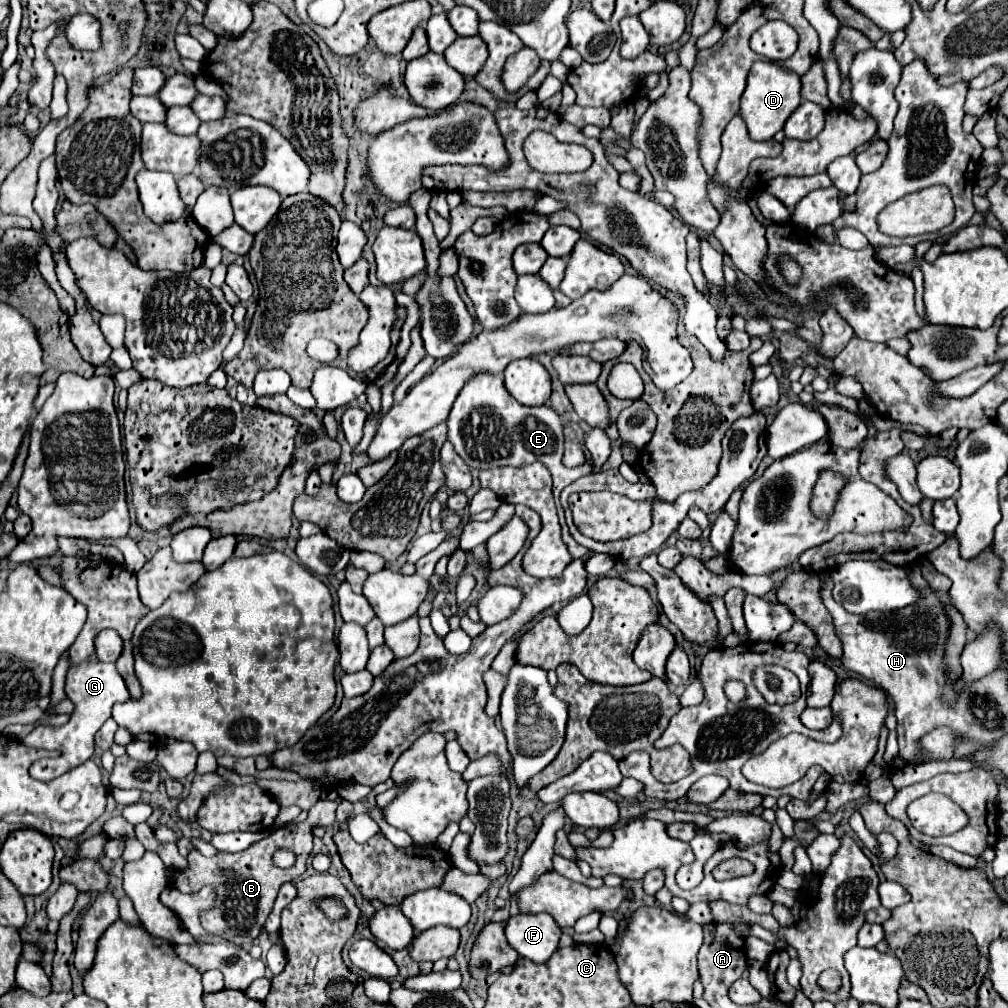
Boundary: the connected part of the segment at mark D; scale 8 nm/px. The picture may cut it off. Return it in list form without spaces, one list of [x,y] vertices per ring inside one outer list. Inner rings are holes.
[[[756,62],[750,68],[748,84],[740,100],[740,116],[744,118],[752,140],[772,140],[774,134],[784,128],[784,122],[800,106],[800,102],[800,78],[794,72],[772,62]]]

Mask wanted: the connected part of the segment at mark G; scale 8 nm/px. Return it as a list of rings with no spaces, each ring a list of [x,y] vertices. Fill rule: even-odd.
[[[88,658],[88,662],[80,662],[80,666],[70,666],[66,674],[66,696],[74,700],[74,712],[70,720],[60,728],[38,726],[28,736],[22,738],[24,744],[42,750],[58,750],[60,756],[52,760],[38,760],[30,766],[30,774],[36,780],[48,782],[58,778],[60,774],[80,766],[94,754],[94,734],[100,730],[104,720],[110,718],[110,710],[116,702],[126,702],[130,698],[122,676],[118,674],[114,664],[104,664],[96,658]],[[48,734],[48,736],[46,736]]]

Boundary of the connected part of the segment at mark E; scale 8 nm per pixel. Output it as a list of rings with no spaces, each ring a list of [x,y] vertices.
[[[478,374],[474,376],[458,394],[454,408],[450,412],[448,418],[448,440],[452,442],[456,454],[460,454],[460,458],[464,458],[464,462],[468,464],[468,468],[496,468],[496,466],[518,466],[518,460],[522,458],[524,464],[530,464],[534,460],[540,460],[548,466],[548,470],[552,472],[554,478],[554,500],[558,510],[562,512],[560,504],[558,504],[558,496],[562,492],[564,486],[572,484],[574,480],[578,480],[580,476],[586,476],[592,472],[590,464],[582,464],[580,468],[564,468],[562,466],[562,454],[564,454],[564,438],[562,438],[562,422],[560,416],[550,408],[550,406],[524,406],[520,402],[516,402],[504,388],[504,376],[502,374]]]

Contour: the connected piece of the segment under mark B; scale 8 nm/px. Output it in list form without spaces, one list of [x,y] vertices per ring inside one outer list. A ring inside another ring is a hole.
[[[290,822],[288,826],[278,828],[268,838],[264,838],[256,846],[250,846],[244,852],[236,852],[236,854],[218,852],[216,856],[206,858],[198,850],[192,848],[186,858],[188,868],[184,868],[184,870],[170,868],[168,878],[170,878],[170,886],[184,894],[196,894],[200,888],[212,886],[216,890],[216,904],[214,904],[214,908],[200,912],[202,926],[210,934],[220,936],[236,946],[250,946],[256,940],[256,936],[260,934],[260,930],[274,906],[278,888],[284,882],[298,880],[306,872],[306,862],[308,862],[310,852],[312,852],[310,824],[308,822],[304,822],[304,824]],[[278,848],[290,848],[296,852],[298,860],[292,868],[280,870],[280,868],[272,866],[272,852]]]

